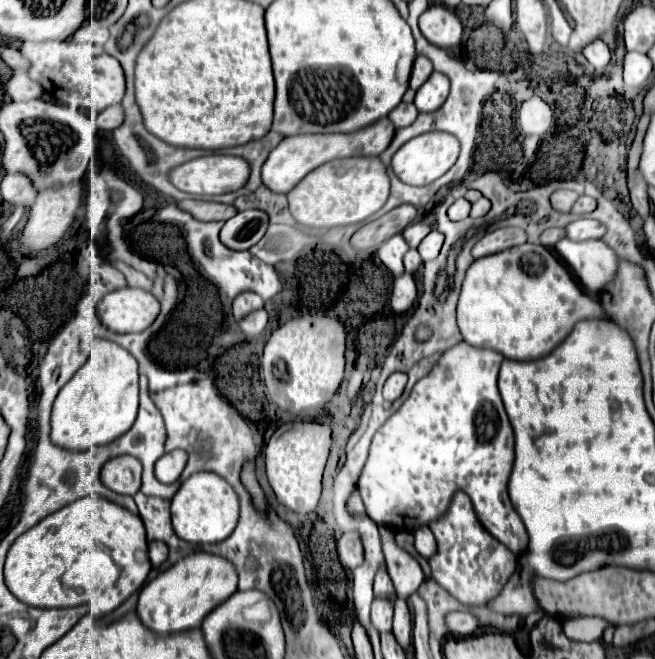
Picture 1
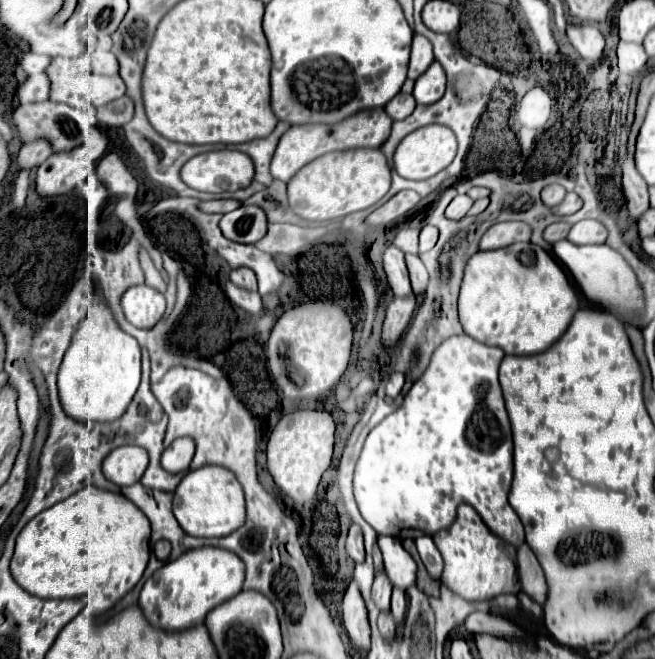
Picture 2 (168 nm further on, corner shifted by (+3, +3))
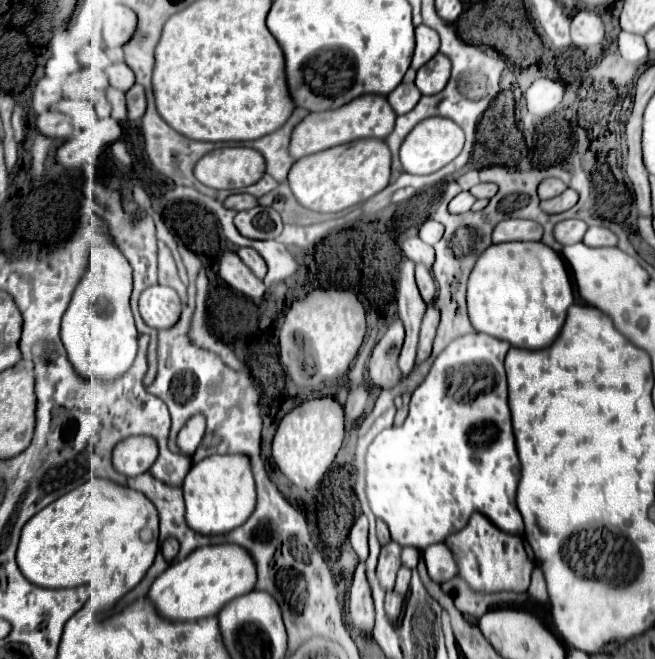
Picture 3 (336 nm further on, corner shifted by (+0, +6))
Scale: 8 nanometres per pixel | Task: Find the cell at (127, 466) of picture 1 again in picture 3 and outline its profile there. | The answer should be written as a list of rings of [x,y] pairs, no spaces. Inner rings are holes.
[[[132,436],[116,444],[114,468],[126,476],[138,476],[150,470],[158,458],[158,444],[152,436]]]

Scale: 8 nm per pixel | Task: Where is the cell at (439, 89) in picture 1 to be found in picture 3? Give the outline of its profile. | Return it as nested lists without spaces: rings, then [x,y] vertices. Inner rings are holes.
[[[438,52],[418,70],[416,86],[422,94],[438,94],[444,90],[448,78],[450,78],[450,60],[448,56]]]

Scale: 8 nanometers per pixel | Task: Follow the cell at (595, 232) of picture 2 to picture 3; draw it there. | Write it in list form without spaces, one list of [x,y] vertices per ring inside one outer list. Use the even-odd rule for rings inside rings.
[[[590,226],[586,236],[584,236],[584,244],[586,246],[616,246],[618,244],[618,236],[608,230],[608,228],[602,228],[602,226]]]

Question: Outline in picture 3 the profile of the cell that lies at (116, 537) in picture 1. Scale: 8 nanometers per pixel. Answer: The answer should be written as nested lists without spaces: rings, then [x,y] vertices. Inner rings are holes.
[[[90,478],[82,486],[66,492],[38,514],[34,514],[26,526],[22,528],[16,562],[20,572],[36,586],[46,588],[72,588],[72,586],[86,586],[92,584],[96,590],[104,588],[112,592],[112,602],[120,600],[128,594],[152,566],[154,556],[158,552],[158,512],[156,506],[142,494],[128,486],[120,486],[112,480],[104,478]],[[148,526],[154,532],[150,542],[140,538],[142,528]]]

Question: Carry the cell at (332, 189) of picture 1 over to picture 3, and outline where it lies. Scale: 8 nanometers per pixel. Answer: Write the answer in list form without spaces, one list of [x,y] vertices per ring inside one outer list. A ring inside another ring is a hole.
[[[380,138],[354,140],[306,158],[298,158],[290,168],[288,182],[296,200],[314,212],[336,214],[366,202],[388,186],[390,180],[390,150]]]

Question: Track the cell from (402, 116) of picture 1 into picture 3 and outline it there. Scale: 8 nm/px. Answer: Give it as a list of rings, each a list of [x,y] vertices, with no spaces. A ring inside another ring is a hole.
[[[402,82],[386,98],[388,98],[388,102],[390,102],[390,106],[392,106],[392,110],[396,114],[406,114],[418,104],[420,96],[422,94],[420,94],[420,90],[414,84],[404,84]]]

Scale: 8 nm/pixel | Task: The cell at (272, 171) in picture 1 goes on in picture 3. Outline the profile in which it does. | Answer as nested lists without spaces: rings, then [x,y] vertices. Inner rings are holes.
[[[368,94],[368,96],[360,96],[336,110],[324,110],[324,112],[310,112],[292,132],[292,140],[290,140],[290,154],[294,160],[320,152],[320,150],[328,150],[332,146],[338,144],[346,144],[358,138],[386,138],[392,128],[394,128],[394,120],[396,114],[392,112],[386,96],[380,94]]]

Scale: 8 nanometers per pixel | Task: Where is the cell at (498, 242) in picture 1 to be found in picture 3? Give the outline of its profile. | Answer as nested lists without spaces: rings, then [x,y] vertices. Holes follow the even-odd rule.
[[[504,220],[496,226],[492,242],[514,242],[514,240],[540,240],[544,234],[542,226],[534,220]]]

